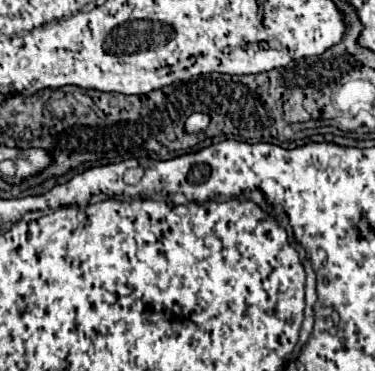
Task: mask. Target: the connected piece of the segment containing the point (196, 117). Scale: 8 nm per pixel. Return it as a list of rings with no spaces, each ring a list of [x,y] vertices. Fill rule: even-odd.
[[[193,112],[185,122],[187,132],[199,132],[199,130],[205,130],[207,126],[209,126],[209,116],[203,112]]]

